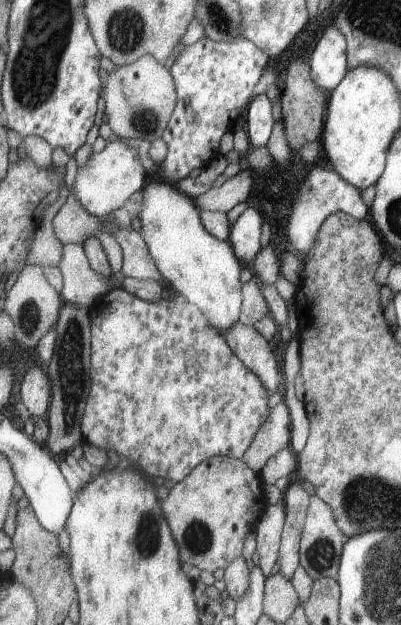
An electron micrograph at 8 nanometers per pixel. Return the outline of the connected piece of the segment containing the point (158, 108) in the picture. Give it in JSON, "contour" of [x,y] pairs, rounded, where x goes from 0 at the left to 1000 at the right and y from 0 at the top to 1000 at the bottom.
{"contour":[[[364,86],[344,93],[334,101],[292,106],[282,115],[269,117],[269,126],[257,144],[257,157],[264,162],[259,179],[267,182],[267,197],[289,218],[319,224],[334,221],[337,224],[382,227],[387,222],[406,219],[446,155],[439,128],[426,110],[409,107],[409,102],[399,101],[389,91]]]}

